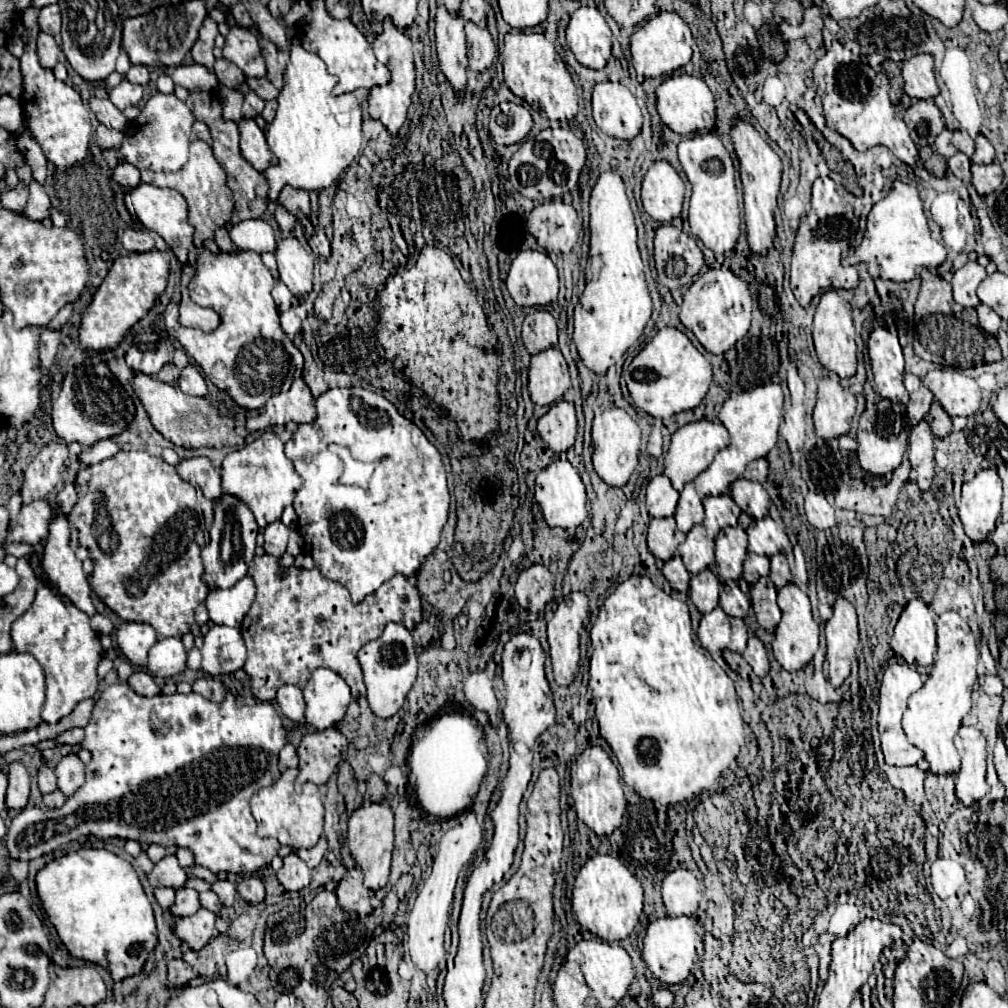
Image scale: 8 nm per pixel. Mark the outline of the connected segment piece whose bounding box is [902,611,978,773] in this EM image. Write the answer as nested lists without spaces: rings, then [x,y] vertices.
[[[946,611],[936,619],[938,627],[938,653],[934,667],[920,691],[908,699],[908,709],[902,717],[902,727],[910,743],[924,751],[930,771],[934,773],[956,773],[960,769],[960,757],[954,747],[954,737],[960,729],[962,717],[970,711],[972,685],[976,683],[978,647],[968,623],[954,611]]]

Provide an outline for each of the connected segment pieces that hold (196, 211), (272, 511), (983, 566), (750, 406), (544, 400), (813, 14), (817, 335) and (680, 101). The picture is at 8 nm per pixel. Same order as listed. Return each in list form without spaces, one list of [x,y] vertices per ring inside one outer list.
[[[194,141],[190,145],[190,161],[180,171],[168,173],[168,175],[166,173],[154,173],[154,171],[142,171],[142,181],[156,185],[156,187],[176,189],[178,193],[184,195],[184,199],[188,201],[188,213],[190,213],[188,221],[190,221],[190,225],[196,227],[194,245],[196,245],[196,253],[198,254],[204,249],[204,241],[214,239],[214,231],[218,227],[224,227],[230,221],[234,201],[232,201],[232,193],[228,191],[228,185],[226,185],[226,173],[218,165],[218,161],[214,159],[210,145],[204,141]]]
[[[266,431],[260,439],[248,443],[244,449],[232,451],[224,459],[222,469],[222,491],[234,493],[242,501],[246,501],[262,529],[268,523],[280,519],[284,507],[292,505],[296,489],[302,487],[302,479],[294,471],[292,461],[284,455],[284,443],[272,431]]]
[[[965,537],[963,541],[963,556],[971,571],[972,580],[978,579],[982,583],[984,589],[984,603],[986,603],[986,611],[992,613],[996,609],[994,605],[994,583],[990,578],[990,560],[996,555],[997,547],[993,542],[983,541],[980,543],[972,543],[969,537]]]
[[[772,383],[764,387],[756,387],[746,393],[732,393],[720,411],[720,421],[730,433],[730,447],[716,453],[708,469],[704,469],[696,479],[696,491],[700,497],[708,495],[724,495],[730,491],[730,485],[742,475],[744,467],[760,457],[766,457],[768,451],[776,445],[778,439],[778,425],[782,419],[782,405],[784,393],[782,387]]]
[[[546,349],[532,357],[528,375],[528,393],[534,405],[552,405],[562,399],[570,387],[570,373],[560,349]]]
[[[812,5],[808,9],[804,9],[804,21],[800,23],[800,29],[804,31],[804,39],[810,45],[810,49],[818,49],[822,47],[822,11],[820,7]]]
[[[829,289],[824,295],[820,296],[820,303],[816,307],[816,315],[814,315],[813,319],[812,337],[818,359],[828,371],[834,371],[842,379],[852,377],[856,373],[856,363],[858,363],[856,361],[856,344],[864,355],[866,368],[870,367],[869,358],[867,357],[867,345],[860,334],[856,338],[856,343],[854,343],[854,335],[858,332],[853,323],[852,312],[853,308],[848,301],[844,301],[838,295],[836,289]]]
[[[670,75],[656,89],[656,107],[662,121],[678,135],[698,133],[712,129],[716,123],[716,101],[710,87],[700,77],[692,75]]]

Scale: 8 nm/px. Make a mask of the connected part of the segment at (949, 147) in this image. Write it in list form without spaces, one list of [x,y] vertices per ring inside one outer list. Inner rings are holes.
[[[944,129],[944,131],[936,137],[932,149],[934,151],[938,151],[938,153],[940,153],[942,157],[946,157],[946,159],[948,159],[948,157],[952,157],[952,155],[958,151],[958,149],[950,143],[950,131],[948,131],[948,129]]]

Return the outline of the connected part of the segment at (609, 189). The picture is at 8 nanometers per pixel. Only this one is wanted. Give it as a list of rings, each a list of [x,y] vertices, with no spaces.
[[[606,171],[590,197],[590,267],[586,289],[574,307],[574,343],[582,363],[594,373],[606,373],[638,341],[650,315],[652,299],[644,281],[630,201],[620,175]]]

